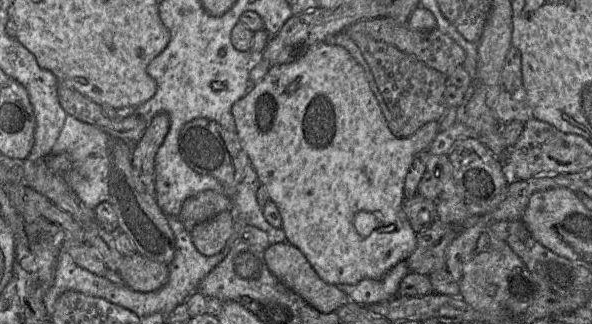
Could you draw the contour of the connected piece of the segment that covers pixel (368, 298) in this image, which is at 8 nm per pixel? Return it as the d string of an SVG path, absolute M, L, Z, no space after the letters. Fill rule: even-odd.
M405 260L394 266L381 279L364 279L355 285L336 286L349 296L350 301L367 306L396 297L402 279L409 273L411 271Z

